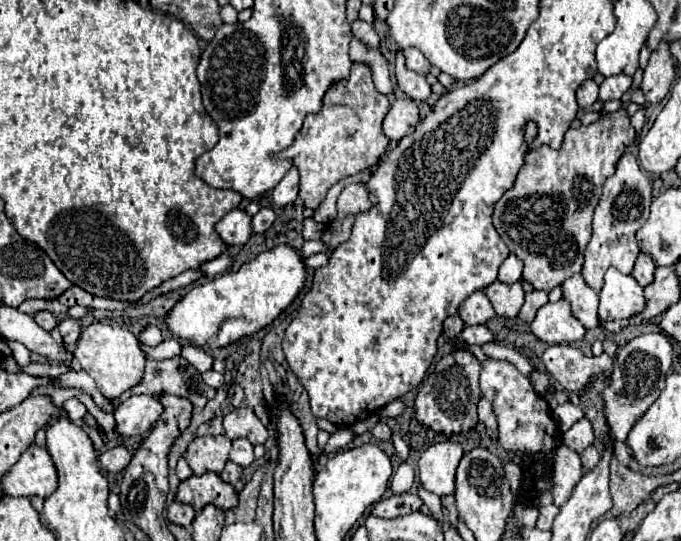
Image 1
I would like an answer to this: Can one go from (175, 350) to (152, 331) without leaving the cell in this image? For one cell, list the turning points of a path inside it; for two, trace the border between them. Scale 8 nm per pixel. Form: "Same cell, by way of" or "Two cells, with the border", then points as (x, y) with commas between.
Two cells, with the border (138, 341), (144, 342), (145, 344), (148, 344), (149, 346), (153, 347), (157, 344), (160, 344), (164, 340)

